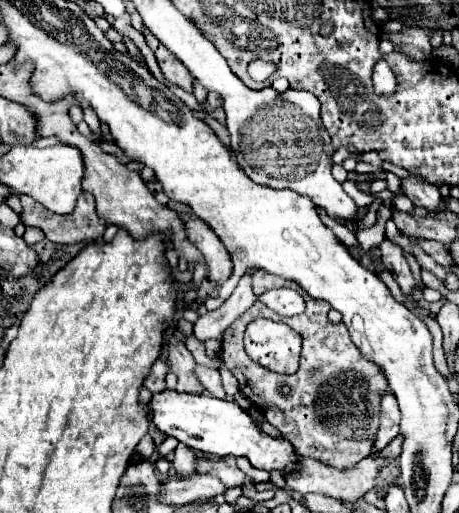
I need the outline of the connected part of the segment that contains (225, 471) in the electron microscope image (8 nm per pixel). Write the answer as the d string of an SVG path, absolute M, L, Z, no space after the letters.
M227 456L223 460L209 460L209 458L195 458L195 470L203 474L217 476L227 488L243 484L245 474L237 468L235 456Z

